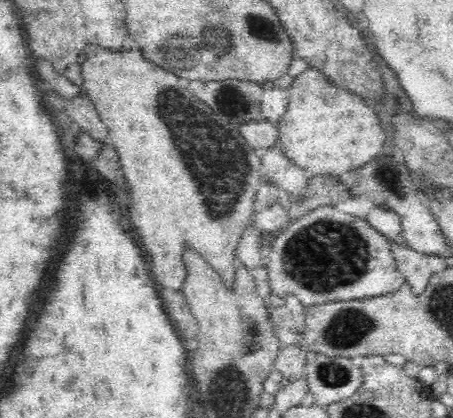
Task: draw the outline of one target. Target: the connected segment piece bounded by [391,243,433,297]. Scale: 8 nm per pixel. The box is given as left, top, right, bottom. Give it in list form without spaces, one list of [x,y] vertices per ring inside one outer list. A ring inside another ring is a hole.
[[[391,243],[397,265],[405,277],[405,283],[410,286],[411,294],[416,297],[424,295],[433,274],[428,270],[427,256],[416,252],[409,246]]]

